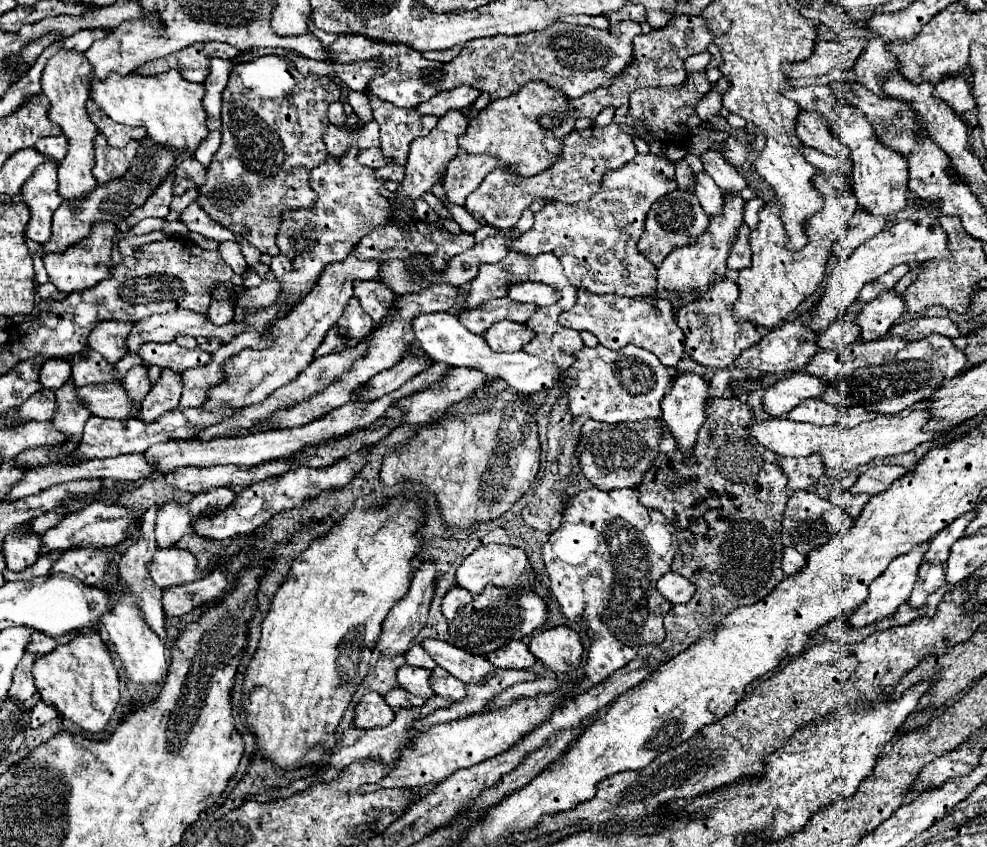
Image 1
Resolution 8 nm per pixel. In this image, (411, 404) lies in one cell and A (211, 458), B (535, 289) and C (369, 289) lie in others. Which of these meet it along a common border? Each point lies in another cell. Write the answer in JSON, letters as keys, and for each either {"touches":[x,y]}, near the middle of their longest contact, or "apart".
{"A":{"touches":[425,388]},"B":"apart","C":"apart"}

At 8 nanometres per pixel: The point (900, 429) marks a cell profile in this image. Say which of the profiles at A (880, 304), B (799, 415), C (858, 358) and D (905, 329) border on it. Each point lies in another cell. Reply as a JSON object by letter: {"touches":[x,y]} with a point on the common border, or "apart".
{"A":"apart","B":{"touches":[809,422]},"C":{"touches":[894,413]},"D":"apart"}

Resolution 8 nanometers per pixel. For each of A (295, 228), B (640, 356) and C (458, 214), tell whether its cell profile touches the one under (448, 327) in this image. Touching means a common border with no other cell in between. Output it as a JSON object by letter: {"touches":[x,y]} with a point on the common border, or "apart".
{"A":"apart","B":{"touches":[568,379]},"C":"apart"}

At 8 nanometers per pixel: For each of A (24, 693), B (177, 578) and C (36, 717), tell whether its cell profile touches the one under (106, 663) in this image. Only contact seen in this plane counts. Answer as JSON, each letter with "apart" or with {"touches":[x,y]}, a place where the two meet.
{"A":{"touches":[31,673]},"B":"apart","C":{"touches":[49,703]}}

